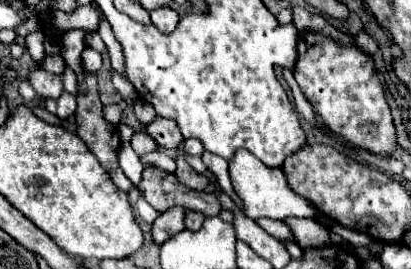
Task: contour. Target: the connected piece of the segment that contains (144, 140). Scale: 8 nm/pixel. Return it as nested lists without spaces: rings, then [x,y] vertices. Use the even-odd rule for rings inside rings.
[[[137,131],[137,133],[131,137],[131,147],[133,147],[133,151],[135,151],[137,155],[145,155],[145,153],[149,153],[149,151],[155,151],[157,143],[155,143],[147,133]]]

